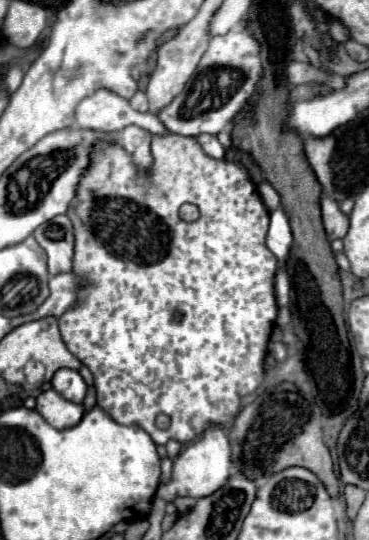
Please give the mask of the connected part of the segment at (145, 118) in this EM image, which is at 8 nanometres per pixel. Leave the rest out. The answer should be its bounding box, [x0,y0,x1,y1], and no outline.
[75,88,169,136]

